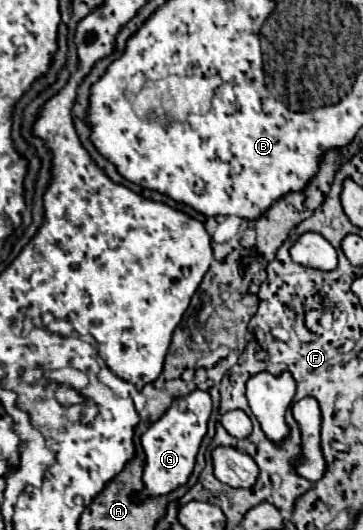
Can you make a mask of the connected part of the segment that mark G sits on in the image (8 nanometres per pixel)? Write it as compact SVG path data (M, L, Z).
M194 390L182 398L176 398L172 406L162 414L158 422L154 422L140 438L146 464L144 464L144 494L168 494L180 484L184 484L194 468L194 460L198 454L198 446L206 434L206 424L212 412L210 394L204 390Z

